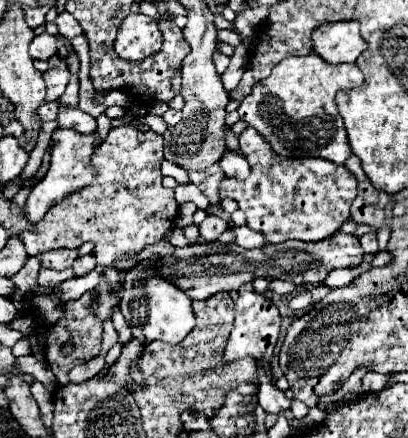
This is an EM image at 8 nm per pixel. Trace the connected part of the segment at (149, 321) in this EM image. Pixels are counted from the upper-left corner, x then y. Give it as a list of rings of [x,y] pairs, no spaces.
[[[152,254],[146,260],[140,260],[136,266],[124,272],[124,282],[120,290],[120,308],[132,330],[132,336],[142,344],[152,340],[162,340],[168,344],[178,344],[194,328],[192,300],[170,280],[164,280],[160,274],[160,256]]]

